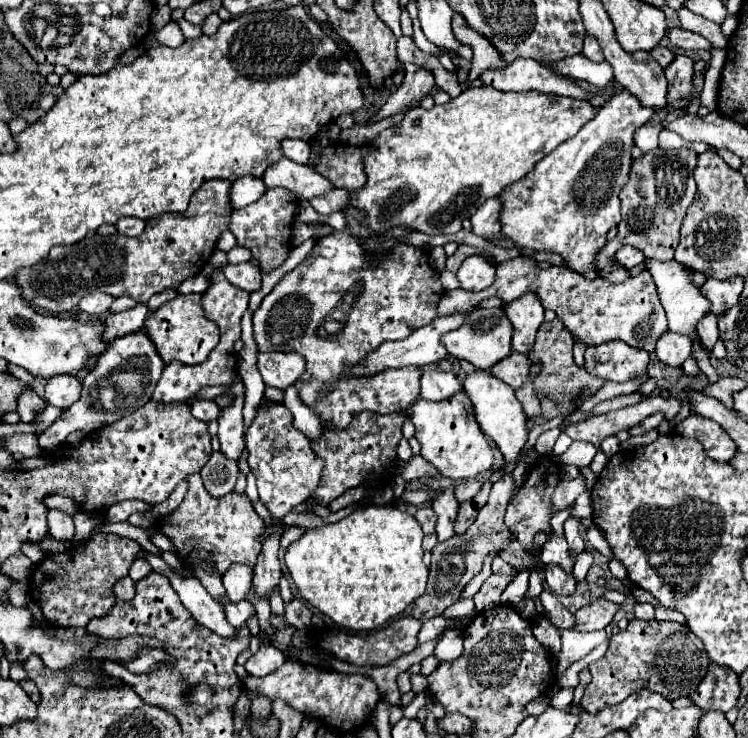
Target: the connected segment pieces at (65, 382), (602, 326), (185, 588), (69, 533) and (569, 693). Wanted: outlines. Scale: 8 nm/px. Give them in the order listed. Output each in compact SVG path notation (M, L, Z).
M73 375L53 377L45 387L47 403L57 405L61 409L67 409L71 403L75 403L79 399L79 393L81 393L81 383Z
M525 255L499 263L495 283L479 293L465 289L443 293L437 307L437 315L441 317L447 313L459 313L461 309L473 309L473 305L477 305L487 297L499 297L501 301L509 303L525 295L527 291L535 291L543 307L553 309L561 319L561 323L565 325L565 329L569 329L573 339L581 341L585 347L609 341L625 341L631 347L653 353L657 339L661 337L661 333L667 331L667 317L657 297L657 289L653 285L653 277L649 275L649 271L641 271L639 275L623 283L611 283L603 279L589 281L565 267L539 269L537 263Z
M145 553L145 559L149 561L149 565L153 567L153 571L157 573L163 573L169 581L171 581L171 587L177 591L181 603L185 605L185 609L193 615L193 619L211 629L213 633L217 633L219 637L225 637L225 639L231 639L235 637L235 627L227 623L225 619L225 611L223 611L223 605L219 601L215 601L207 591L205 587L195 579L195 577L179 577L175 575L169 565L153 555L153 553Z
M49 509L47 513L47 521L49 521L49 533L59 539L59 541L67 541L73 537L75 527L73 527L73 519L71 515L59 511L59 509Z
M559 689L551 699L549 699L549 705L551 707L557 707L557 709L565 709L573 703L573 689Z

